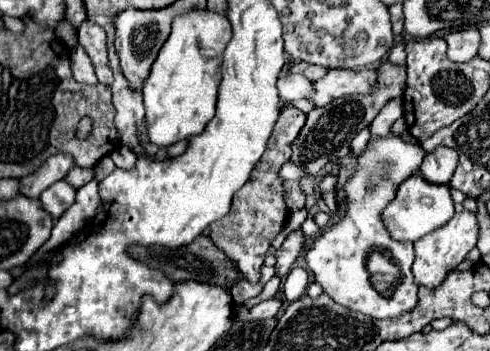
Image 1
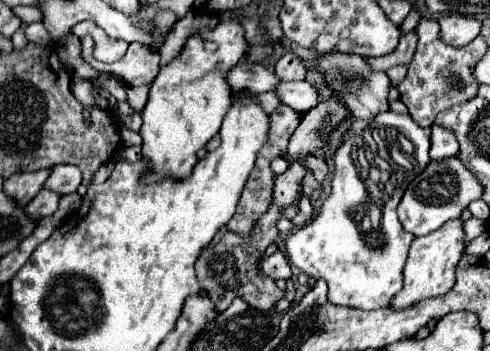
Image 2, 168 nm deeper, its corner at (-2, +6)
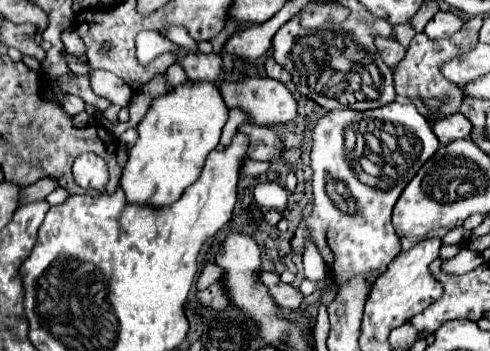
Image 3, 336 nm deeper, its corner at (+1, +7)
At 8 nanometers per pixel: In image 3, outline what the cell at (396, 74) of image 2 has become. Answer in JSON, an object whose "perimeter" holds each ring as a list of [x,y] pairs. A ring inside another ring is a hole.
{"perimeter":[[[408,24],[394,26],[393,32],[396,40],[401,42],[401,44],[404,44],[404,46],[407,48],[412,37],[416,35],[414,29]]]}

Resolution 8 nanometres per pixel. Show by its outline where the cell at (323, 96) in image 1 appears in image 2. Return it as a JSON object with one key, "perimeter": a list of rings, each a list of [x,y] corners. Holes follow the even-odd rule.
{"perimeter":[[[307,80],[281,82],[281,84],[277,84],[275,94],[283,104],[297,110],[299,114],[305,114],[307,110],[317,106],[317,90]]]}

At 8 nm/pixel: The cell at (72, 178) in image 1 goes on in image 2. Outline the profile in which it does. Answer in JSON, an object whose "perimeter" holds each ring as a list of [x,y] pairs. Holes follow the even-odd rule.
{"perimeter":[[[53,166],[49,178],[45,180],[45,188],[53,190],[61,196],[73,194],[81,184],[81,170],[77,166]]]}

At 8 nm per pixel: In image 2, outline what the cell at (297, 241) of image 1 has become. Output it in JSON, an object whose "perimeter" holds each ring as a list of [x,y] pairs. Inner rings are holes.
{"perimeter":[[[277,250],[275,254],[271,254],[267,260],[263,260],[259,264],[259,272],[273,278],[273,280],[279,280],[279,278],[285,278],[289,280],[291,278],[291,268],[289,268],[289,262],[285,258],[285,254],[281,250]]]}

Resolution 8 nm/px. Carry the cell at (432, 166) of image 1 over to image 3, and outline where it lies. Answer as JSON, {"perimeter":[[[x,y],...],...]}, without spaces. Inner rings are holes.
{"perimeter":[[[454,113],[452,117],[446,117],[446,119],[438,119],[432,123],[432,131],[434,135],[438,137],[440,145],[448,145],[456,139],[464,139],[470,135],[470,121],[466,121],[466,117],[462,117],[460,113]]]}

